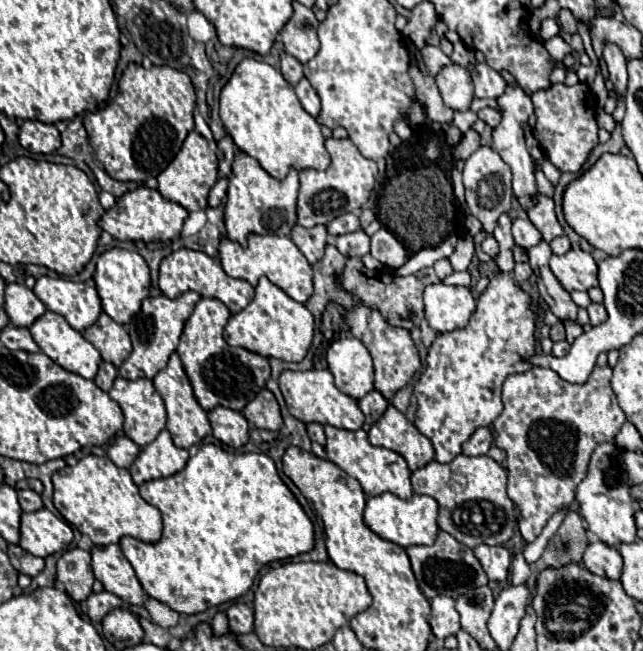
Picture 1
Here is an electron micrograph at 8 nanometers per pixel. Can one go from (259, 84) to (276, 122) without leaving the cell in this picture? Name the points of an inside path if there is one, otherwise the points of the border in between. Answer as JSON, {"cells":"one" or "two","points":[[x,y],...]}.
{"cells":"one","points":[[253,104]]}

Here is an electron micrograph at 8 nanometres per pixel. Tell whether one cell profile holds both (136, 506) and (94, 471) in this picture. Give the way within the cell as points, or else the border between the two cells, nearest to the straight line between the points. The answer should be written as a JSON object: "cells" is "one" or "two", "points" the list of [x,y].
{"cells":"one","points":[[116,491]]}

